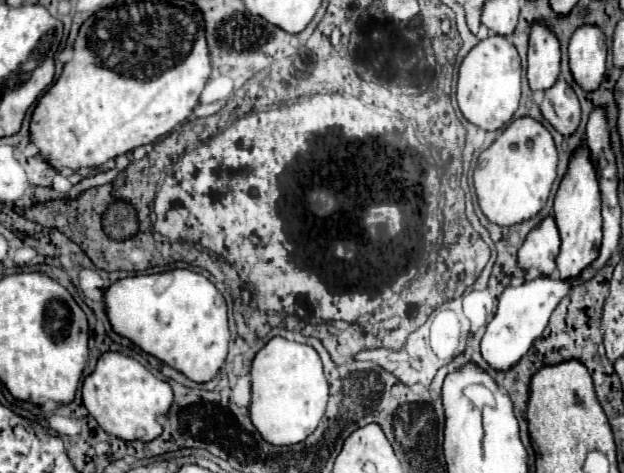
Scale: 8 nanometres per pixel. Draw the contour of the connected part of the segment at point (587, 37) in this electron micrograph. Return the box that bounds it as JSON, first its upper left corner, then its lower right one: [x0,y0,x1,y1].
[569,26,605,92]

